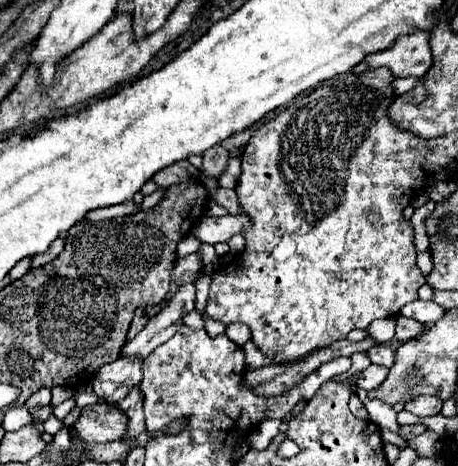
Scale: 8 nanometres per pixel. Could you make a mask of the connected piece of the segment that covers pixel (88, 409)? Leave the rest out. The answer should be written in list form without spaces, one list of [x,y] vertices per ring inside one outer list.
[[[99,402],[93,406],[85,406],[81,418],[75,422],[77,438],[85,444],[101,444],[119,440],[127,432],[127,418],[119,414],[113,404]]]

